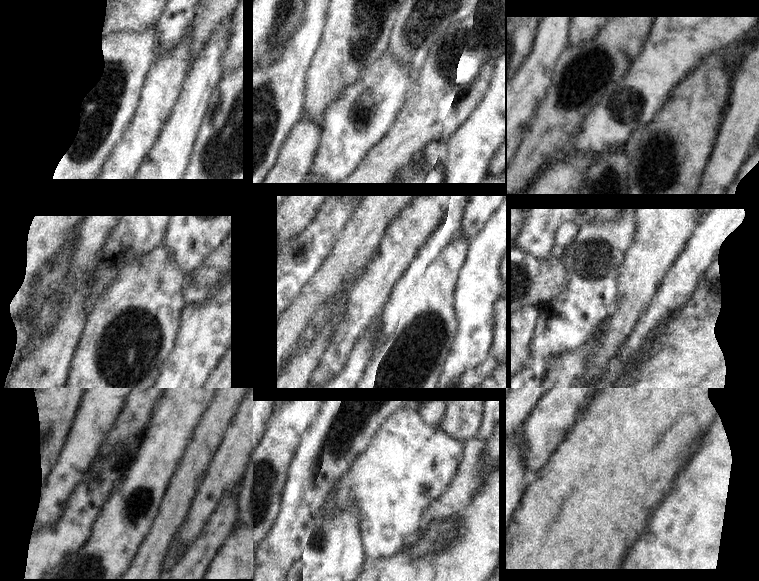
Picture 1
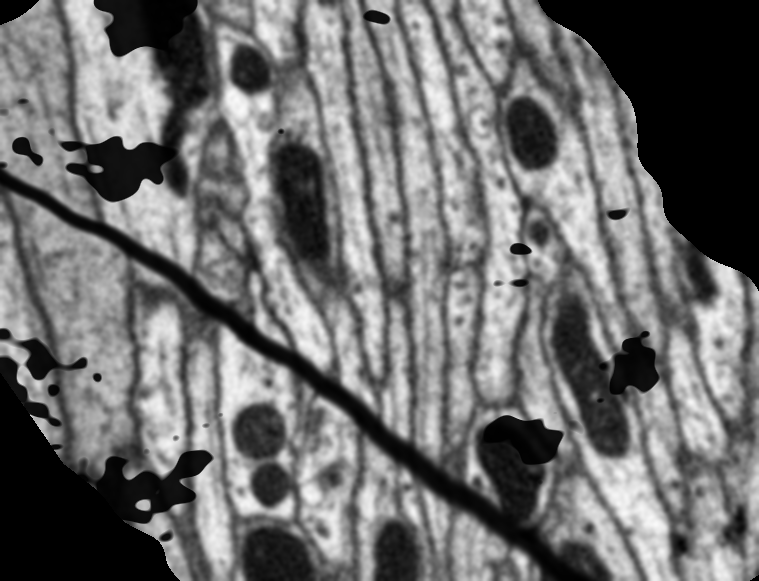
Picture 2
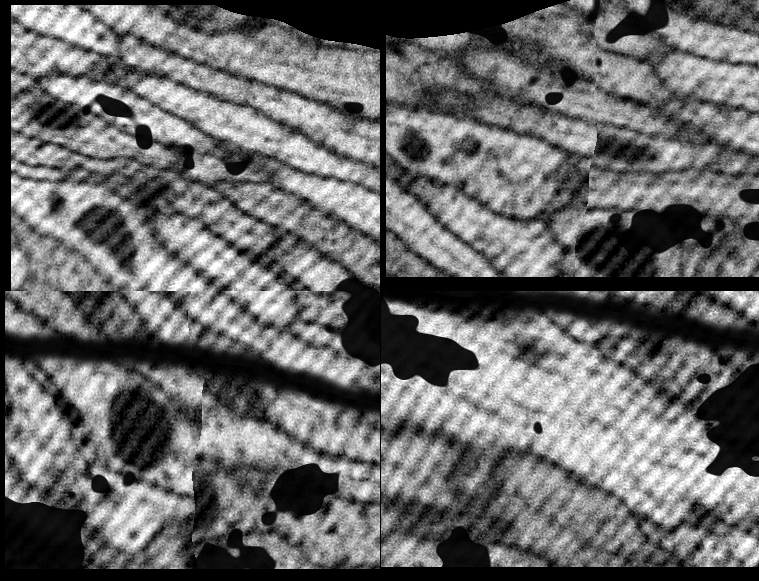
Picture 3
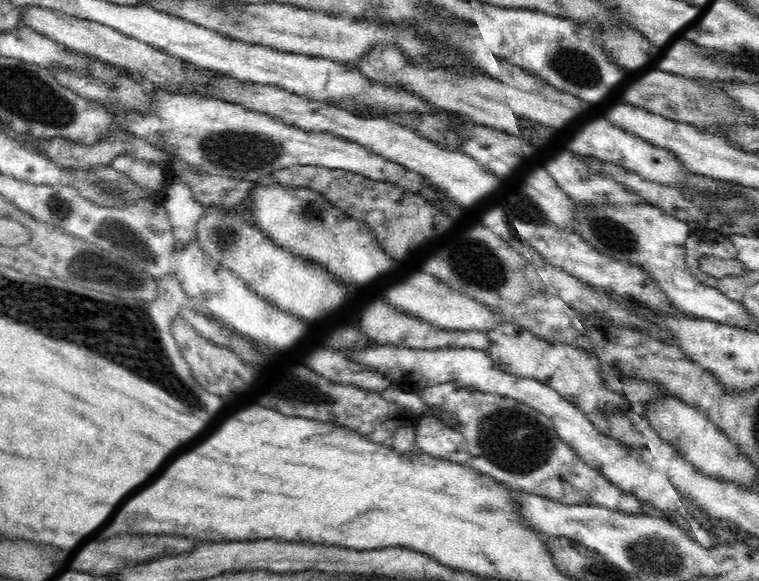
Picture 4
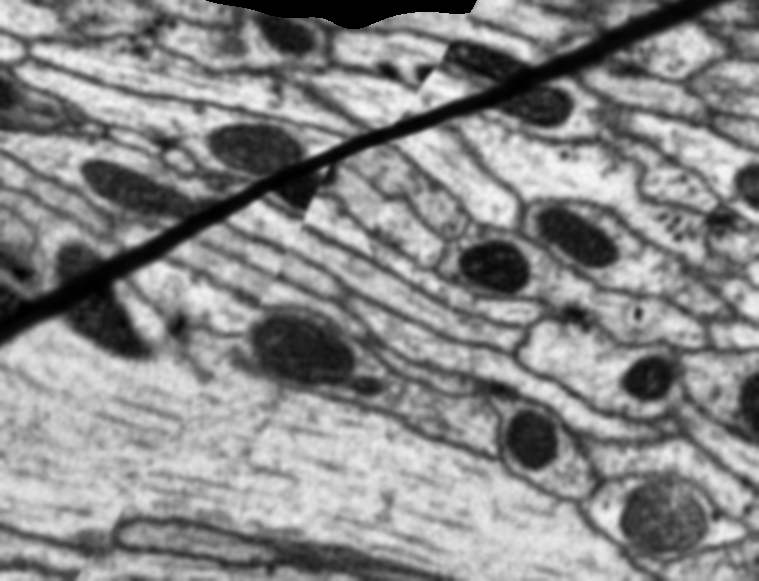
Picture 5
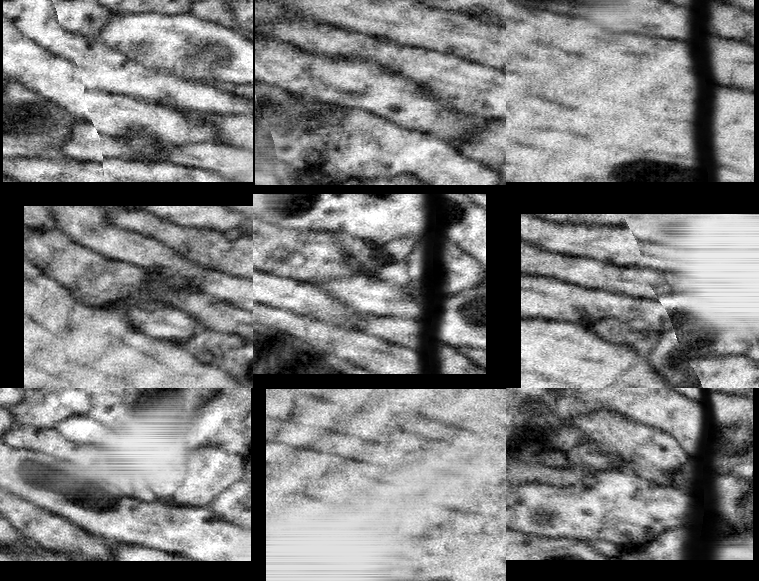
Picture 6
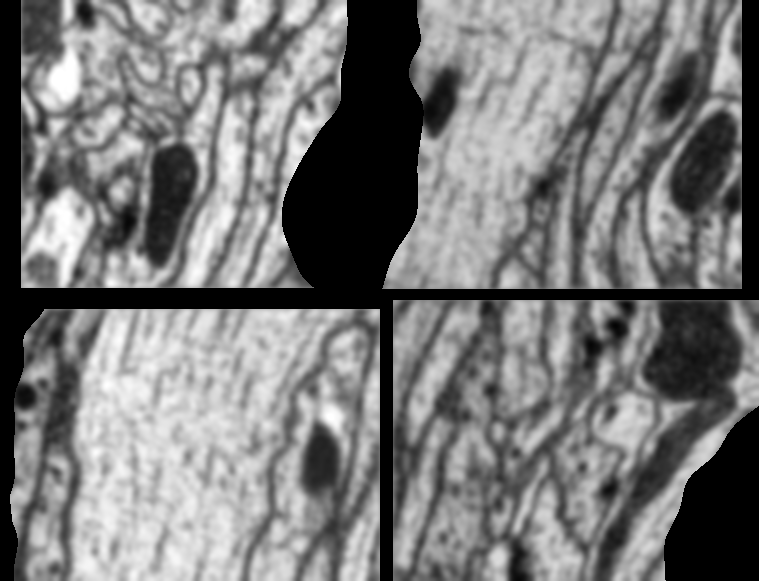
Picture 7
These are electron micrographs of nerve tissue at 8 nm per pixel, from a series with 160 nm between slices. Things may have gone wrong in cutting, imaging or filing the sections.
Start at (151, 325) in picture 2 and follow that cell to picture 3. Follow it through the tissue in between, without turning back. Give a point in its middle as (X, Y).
(729, 554)

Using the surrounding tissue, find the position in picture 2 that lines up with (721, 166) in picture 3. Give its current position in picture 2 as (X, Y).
(646, 523)

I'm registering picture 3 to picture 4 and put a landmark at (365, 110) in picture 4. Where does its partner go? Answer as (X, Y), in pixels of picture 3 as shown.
(355, 133)

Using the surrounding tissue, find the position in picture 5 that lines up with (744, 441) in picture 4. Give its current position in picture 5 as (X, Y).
(736, 422)

